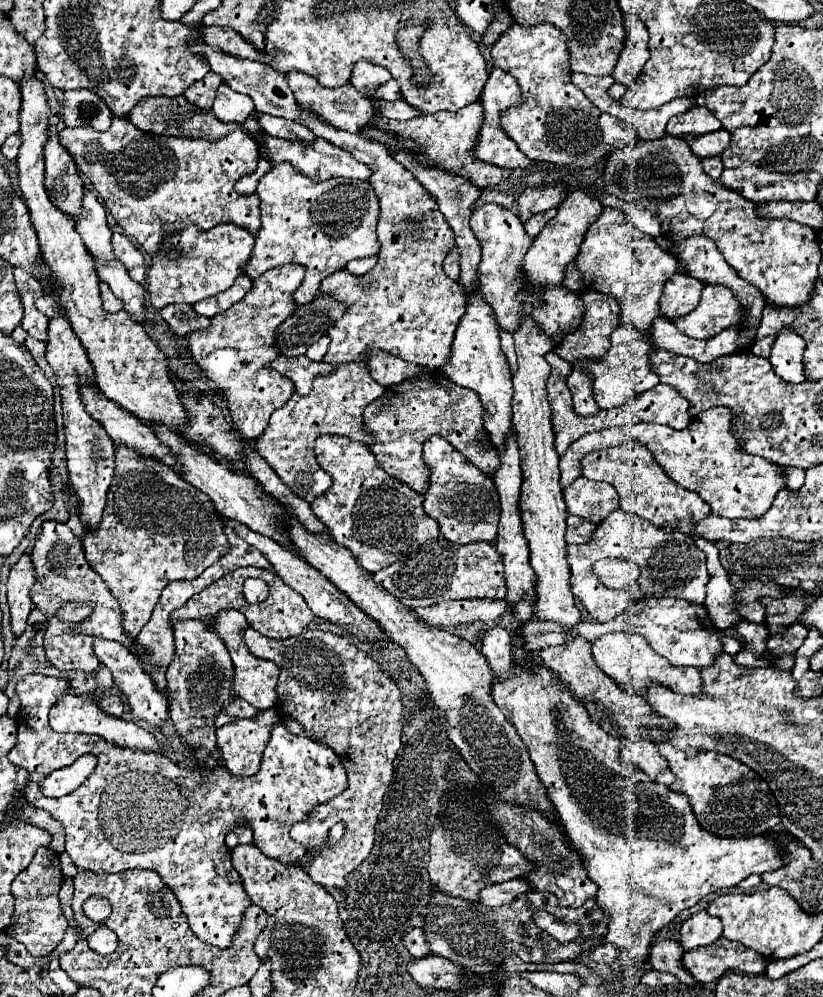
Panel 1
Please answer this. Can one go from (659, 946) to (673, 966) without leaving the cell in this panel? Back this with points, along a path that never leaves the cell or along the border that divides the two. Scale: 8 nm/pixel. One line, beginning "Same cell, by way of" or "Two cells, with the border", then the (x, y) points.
Same cell, by way of (669, 959)

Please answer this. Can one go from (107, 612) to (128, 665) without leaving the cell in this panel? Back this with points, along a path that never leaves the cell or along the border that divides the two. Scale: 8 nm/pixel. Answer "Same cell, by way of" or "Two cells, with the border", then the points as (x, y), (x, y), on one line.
Two cells, with the border (93, 638), (103, 637), (107, 640), (123, 643), (126, 647), (128, 647), (130, 651), (137, 653)

